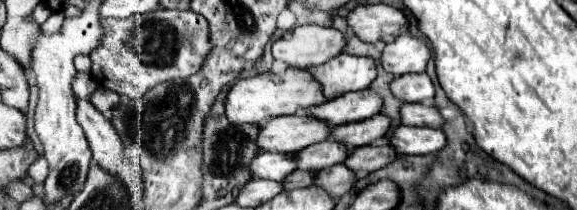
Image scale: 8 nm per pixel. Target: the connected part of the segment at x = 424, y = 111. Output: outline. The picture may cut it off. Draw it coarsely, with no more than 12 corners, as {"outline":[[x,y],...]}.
{"outline":[[403,103],[403,125],[441,127],[437,107]]}

